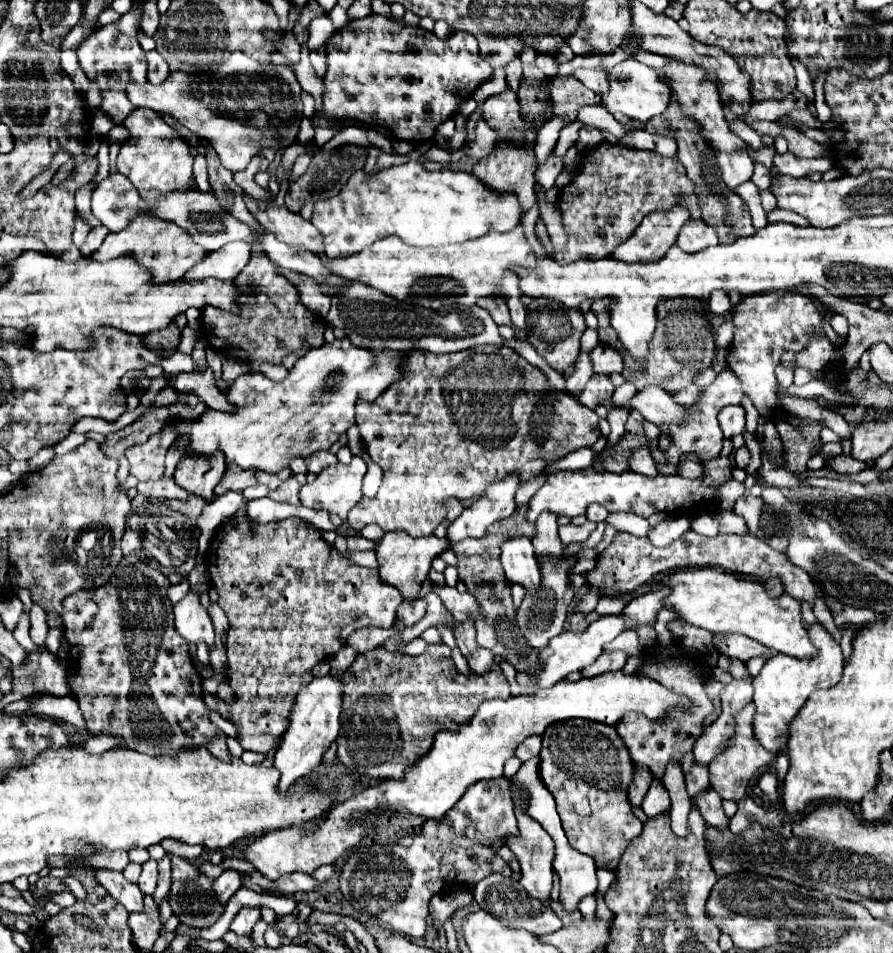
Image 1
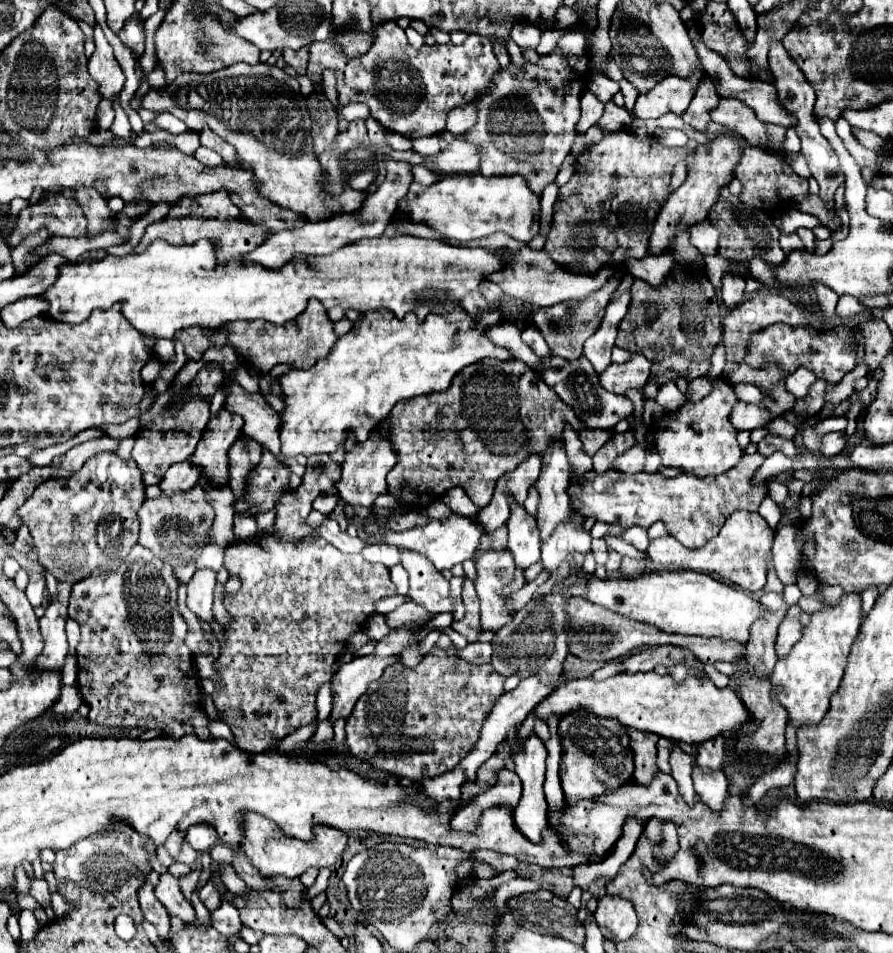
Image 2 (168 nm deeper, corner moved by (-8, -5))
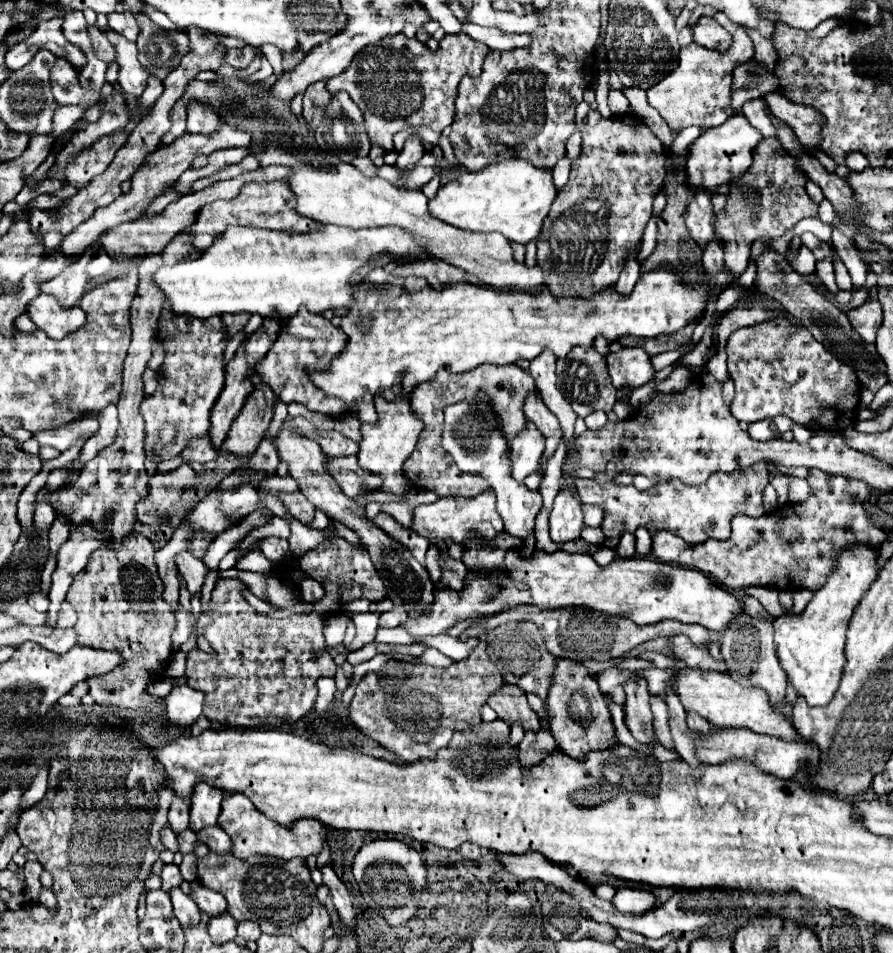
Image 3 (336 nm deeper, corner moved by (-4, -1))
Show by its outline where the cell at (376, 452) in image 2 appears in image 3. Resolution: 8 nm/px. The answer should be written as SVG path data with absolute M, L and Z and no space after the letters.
M400 380L394 384L392 390L380 392L376 396L376 410L378 410L378 422L376 424L364 424L362 426L362 442L360 442L360 452L358 460L360 466L384 476L384 492L392 494L406 494L412 484L404 476L404 460L412 454L418 434L424 428L424 422L412 412L410 408L410 392L402 392Z

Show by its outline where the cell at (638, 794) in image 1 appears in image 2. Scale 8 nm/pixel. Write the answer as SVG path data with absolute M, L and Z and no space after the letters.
M628 728L630 734L630 744L632 744L632 752L634 752L634 782L636 784L650 784L654 774L658 772L656 766L656 736L648 736L648 732L636 732L634 728Z

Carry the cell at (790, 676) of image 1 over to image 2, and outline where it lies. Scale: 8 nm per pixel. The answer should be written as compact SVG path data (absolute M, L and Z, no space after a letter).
M844 594L840 604L812 614L810 626L802 630L802 638L792 646L790 654L776 662L770 676L772 696L786 708L788 724L794 728L818 724L826 710L830 696L838 690L850 648L860 630L860 596Z

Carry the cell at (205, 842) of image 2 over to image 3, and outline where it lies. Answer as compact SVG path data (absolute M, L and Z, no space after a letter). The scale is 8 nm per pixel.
M198 782L192 794L192 810L190 810L190 828L196 832L204 826L214 826L220 814L220 802L224 792L206 784Z

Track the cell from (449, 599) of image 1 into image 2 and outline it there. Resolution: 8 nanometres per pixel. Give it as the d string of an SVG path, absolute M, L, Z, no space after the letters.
M402 552L402 566L410 574L410 590L408 596L424 604L430 612L452 612L454 604L450 598L448 580L424 560L424 556L412 556L412 552Z

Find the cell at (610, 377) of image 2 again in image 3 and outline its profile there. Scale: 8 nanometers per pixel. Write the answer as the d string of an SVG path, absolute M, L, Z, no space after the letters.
M622 348L620 352L610 352L606 356L608 372L616 388L622 384L630 386L642 386L654 378L654 368L650 362L650 356L644 352L644 348Z

